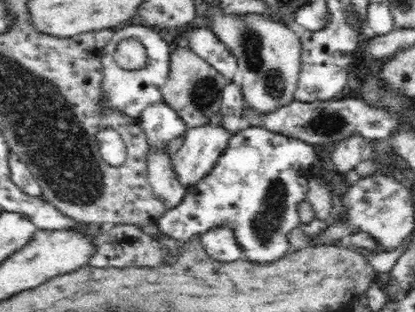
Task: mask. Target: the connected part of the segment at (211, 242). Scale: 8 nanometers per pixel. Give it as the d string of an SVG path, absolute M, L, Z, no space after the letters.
M232 226L209 227L201 235L201 242L206 253L215 260L232 262L245 259L245 252L238 244Z

